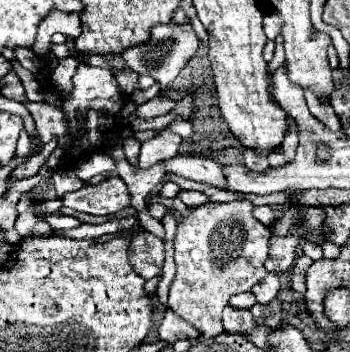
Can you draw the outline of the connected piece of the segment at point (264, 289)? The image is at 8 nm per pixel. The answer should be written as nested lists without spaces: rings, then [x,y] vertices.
[[[272,272],[262,282],[252,286],[252,294],[256,296],[256,302],[260,302],[260,304],[268,304],[278,294],[278,290],[280,290],[280,280]]]

